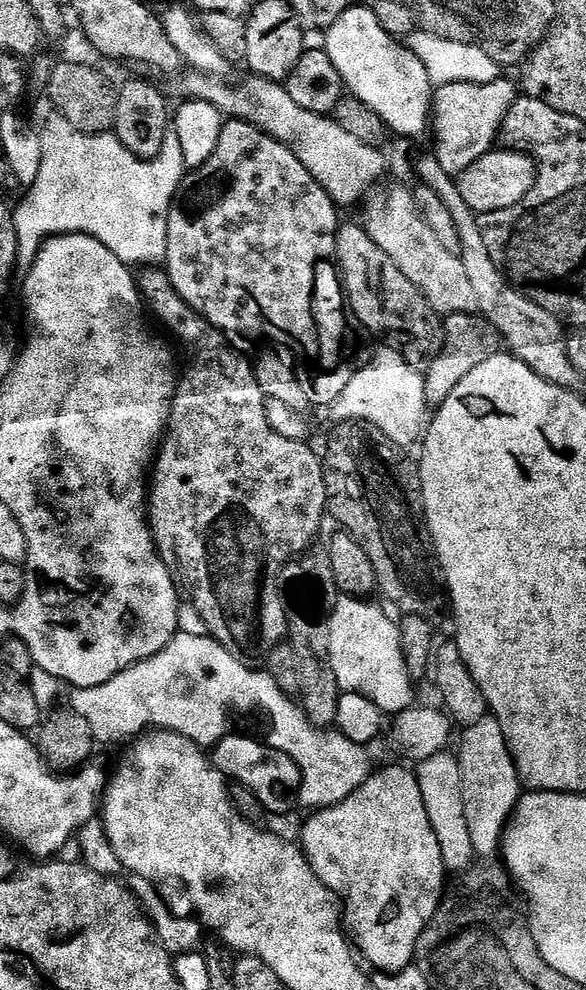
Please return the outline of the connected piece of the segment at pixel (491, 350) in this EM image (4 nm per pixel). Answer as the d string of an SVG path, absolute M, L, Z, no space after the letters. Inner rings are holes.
M456 313L445 319L442 337L435 354L429 359L425 367L424 394L429 407L440 407L442 402L450 396L458 382L466 374L488 361L490 357L499 355L502 348L502 337L496 327L484 317L476 314Z

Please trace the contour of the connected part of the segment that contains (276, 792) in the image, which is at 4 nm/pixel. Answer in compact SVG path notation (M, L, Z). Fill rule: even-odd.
M223 736L210 752L210 759L220 775L229 781L237 780L244 788L249 788L272 812L280 812L288 804L288 795L300 786L298 766L286 754L268 747L263 739L251 740L248 736Z

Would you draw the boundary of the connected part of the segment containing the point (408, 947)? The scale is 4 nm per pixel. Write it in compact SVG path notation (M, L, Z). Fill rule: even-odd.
M404 768L373 771L349 800L333 808L321 808L309 816L312 817L304 828L302 851L308 857L314 874L318 874L321 882L342 905L342 920L355 951L361 957L364 955L373 964L373 969L381 973L403 971L413 963L419 938L446 895L442 850L438 846L434 826L430 826L417 777Z

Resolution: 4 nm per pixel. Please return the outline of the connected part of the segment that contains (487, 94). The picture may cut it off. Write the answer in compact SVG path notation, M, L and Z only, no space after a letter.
M501 78L489 84L441 84L435 89L432 97L432 111L430 113L430 132L436 135L436 149L434 155L442 170L449 172L454 178L459 177L470 165L478 162L488 152L493 151L492 144L501 135L504 119L515 102L518 88L511 84L507 78Z

